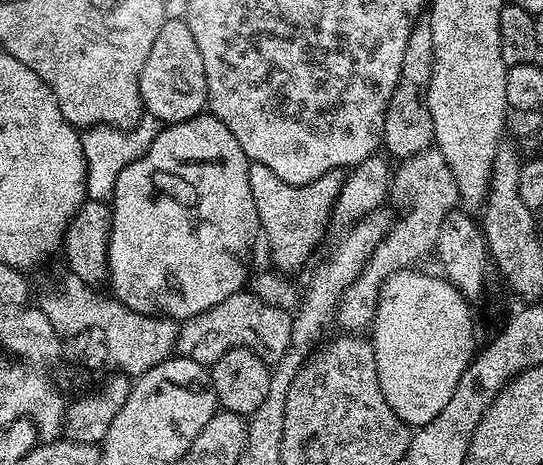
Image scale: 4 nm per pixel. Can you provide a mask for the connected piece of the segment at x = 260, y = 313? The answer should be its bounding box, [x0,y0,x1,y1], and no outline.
[174,291,292,367]

